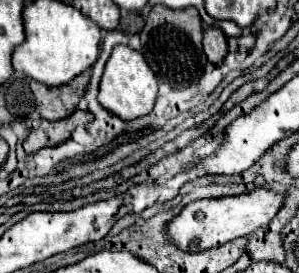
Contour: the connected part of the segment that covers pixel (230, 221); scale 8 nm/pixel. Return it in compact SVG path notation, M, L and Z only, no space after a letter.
M267 187L255 189L239 197L221 197L221 199L199 199L187 203L177 217L165 225L167 239L181 251L205 251L217 245L223 245L231 239L245 237L255 229L267 225L279 207L283 205L283 191L273 191Z

